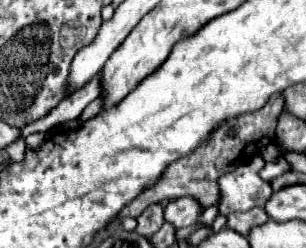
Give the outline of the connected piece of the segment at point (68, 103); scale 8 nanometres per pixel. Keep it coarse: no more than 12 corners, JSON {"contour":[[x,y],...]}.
{"contour":[[100,77],[58,103],[44,119],[22,129],[22,137],[46,133],[74,121],[100,95]]}

